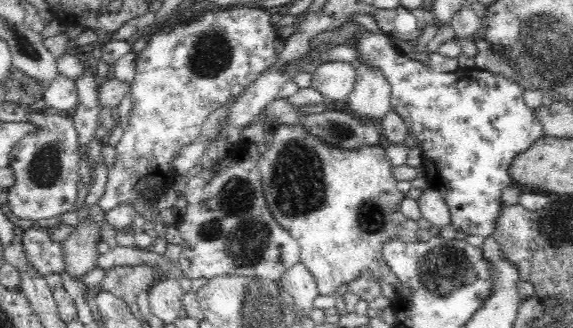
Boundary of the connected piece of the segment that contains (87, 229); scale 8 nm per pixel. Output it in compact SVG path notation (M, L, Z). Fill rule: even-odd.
M87 217L62 242L65 271L81 284L83 275L96 267L99 232L99 224Z

